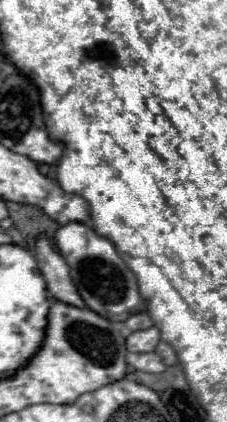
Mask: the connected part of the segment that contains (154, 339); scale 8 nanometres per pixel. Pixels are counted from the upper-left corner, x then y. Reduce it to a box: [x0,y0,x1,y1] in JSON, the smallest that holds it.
[126,326,160,352]

